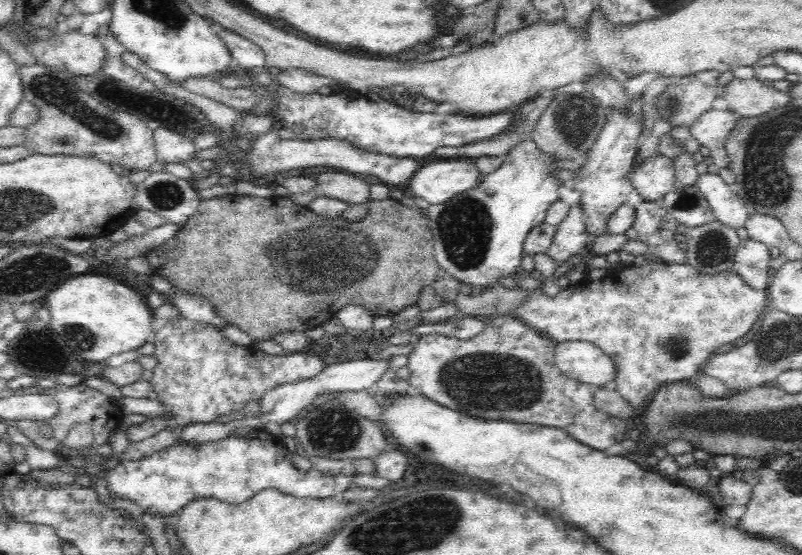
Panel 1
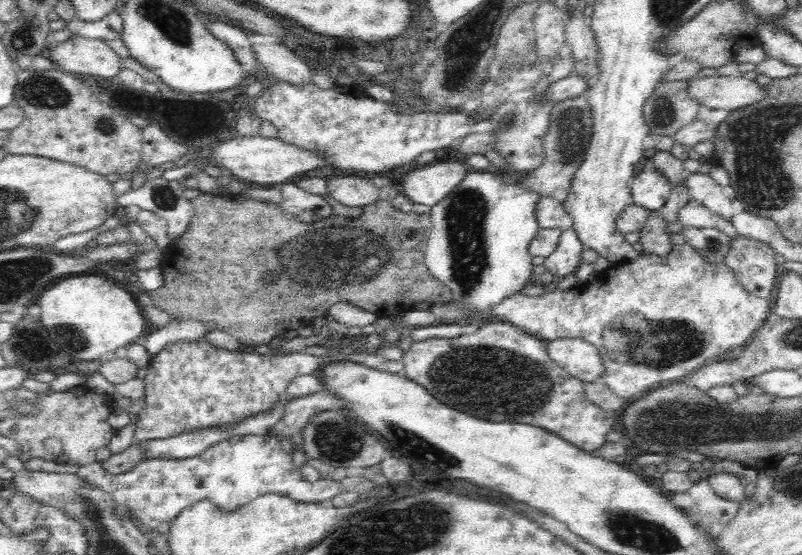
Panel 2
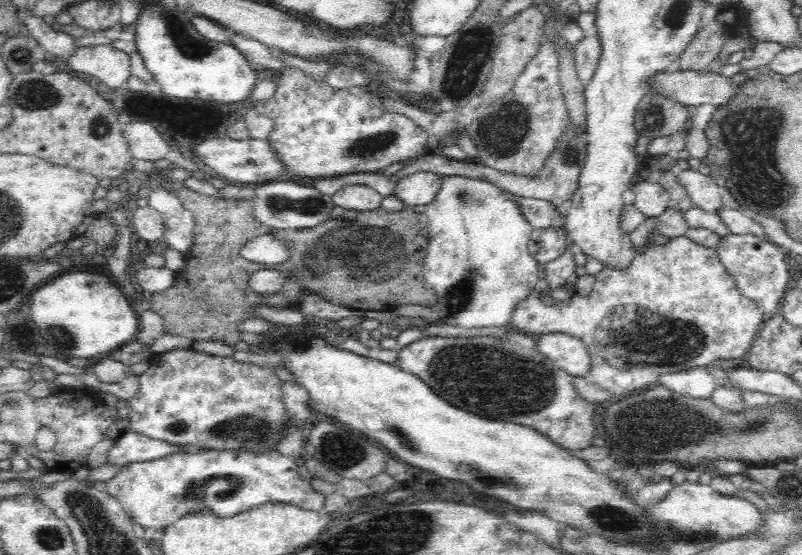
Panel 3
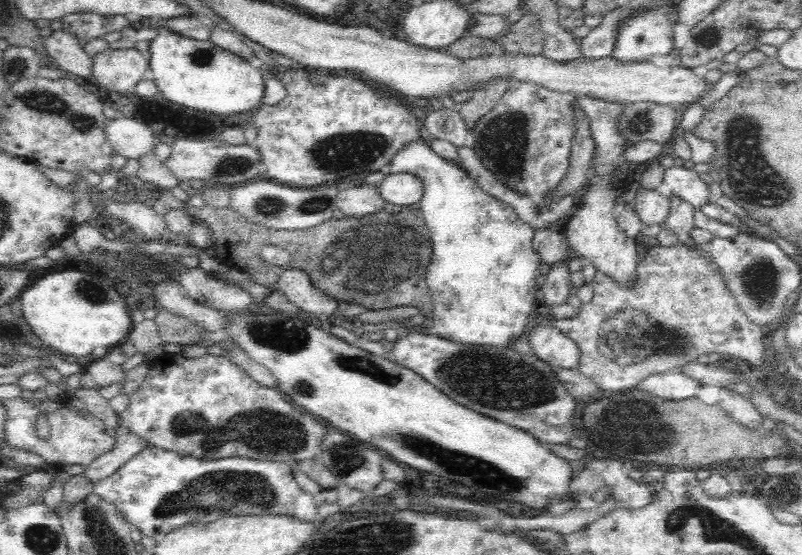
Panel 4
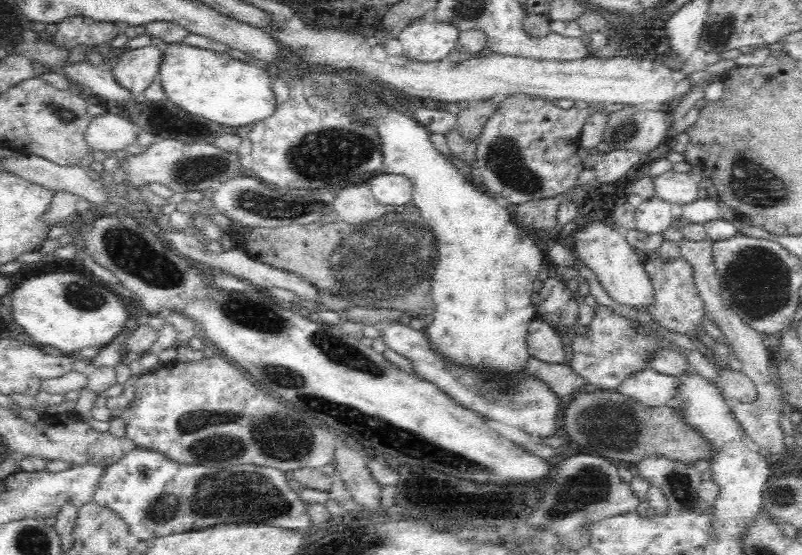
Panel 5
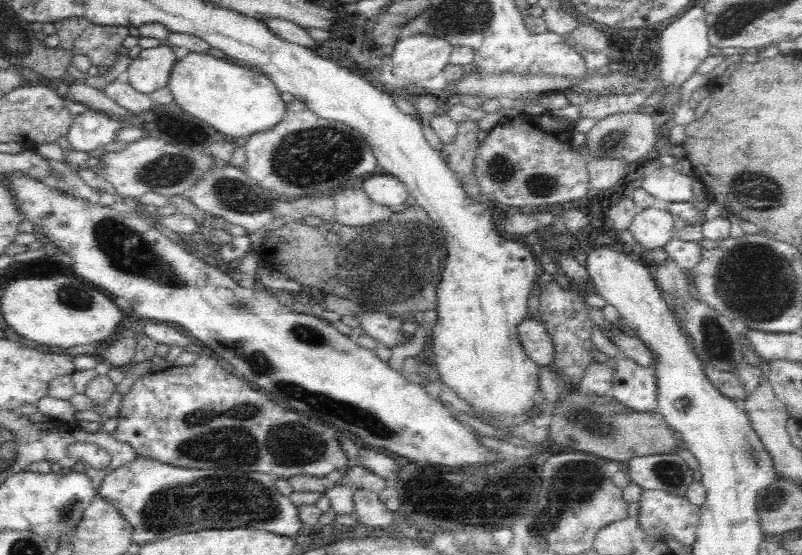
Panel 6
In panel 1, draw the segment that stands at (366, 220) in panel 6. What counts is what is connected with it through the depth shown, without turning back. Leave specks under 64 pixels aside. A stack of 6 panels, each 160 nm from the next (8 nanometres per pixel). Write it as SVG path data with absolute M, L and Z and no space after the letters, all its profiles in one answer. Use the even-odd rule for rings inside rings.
M324 172L316 181L322 197L349 205L366 204L371 200L370 185L352 173Z

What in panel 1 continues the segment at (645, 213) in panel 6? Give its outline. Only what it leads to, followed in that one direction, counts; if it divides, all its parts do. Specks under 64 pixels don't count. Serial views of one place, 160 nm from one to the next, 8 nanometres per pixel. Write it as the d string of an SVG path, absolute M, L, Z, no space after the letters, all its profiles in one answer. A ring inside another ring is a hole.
M654 156L633 169L631 185L637 190L642 201L655 202L674 189L673 160L666 156Z

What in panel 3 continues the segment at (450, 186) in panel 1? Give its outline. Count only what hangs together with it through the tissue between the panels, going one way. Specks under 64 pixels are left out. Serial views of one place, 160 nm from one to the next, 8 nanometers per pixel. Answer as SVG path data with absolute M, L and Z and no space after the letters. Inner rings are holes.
M420 171L400 178L392 191L406 207L427 205L436 196L440 188L440 175L428 171Z

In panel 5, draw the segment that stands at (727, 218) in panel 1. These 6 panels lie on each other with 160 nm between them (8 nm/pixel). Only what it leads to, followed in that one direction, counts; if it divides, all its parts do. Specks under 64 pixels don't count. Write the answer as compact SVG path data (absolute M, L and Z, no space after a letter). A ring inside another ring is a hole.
M672 169L653 178L654 192L658 198L677 207L696 200L699 190L697 179L690 173L675 172Z

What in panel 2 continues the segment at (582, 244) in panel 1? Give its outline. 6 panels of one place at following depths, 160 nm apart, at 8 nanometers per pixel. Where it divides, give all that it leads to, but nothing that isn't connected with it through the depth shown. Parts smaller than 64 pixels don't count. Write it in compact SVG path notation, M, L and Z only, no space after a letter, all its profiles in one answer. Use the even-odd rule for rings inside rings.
M573 228L562 232L557 249L548 258L545 258L545 270L560 279L568 274L574 274L581 265L580 254L583 249Z

